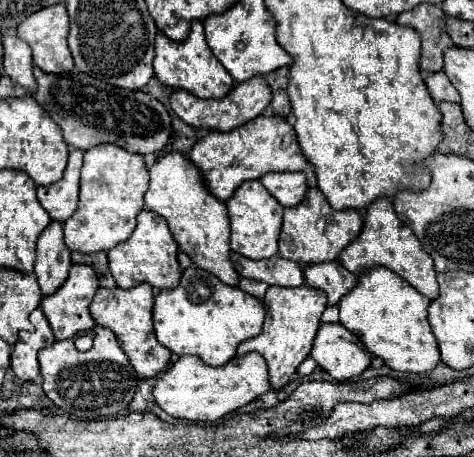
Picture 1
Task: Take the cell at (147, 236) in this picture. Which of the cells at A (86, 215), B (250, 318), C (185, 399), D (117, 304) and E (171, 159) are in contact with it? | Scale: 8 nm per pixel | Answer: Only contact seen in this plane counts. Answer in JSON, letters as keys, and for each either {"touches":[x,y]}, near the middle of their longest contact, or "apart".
{"A":{"touches":[131,232]},"B":{"touches":[171,287]},"C":"apart","D":{"touches":[136,285]},"E":{"touches":[167,225]}}

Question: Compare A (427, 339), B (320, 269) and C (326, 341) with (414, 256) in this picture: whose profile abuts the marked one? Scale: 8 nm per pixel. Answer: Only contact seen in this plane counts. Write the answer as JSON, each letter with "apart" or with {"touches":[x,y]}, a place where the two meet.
{"A":{"touches":[397,275]},"B":{"touches":[345,267]},"C":"apart"}

